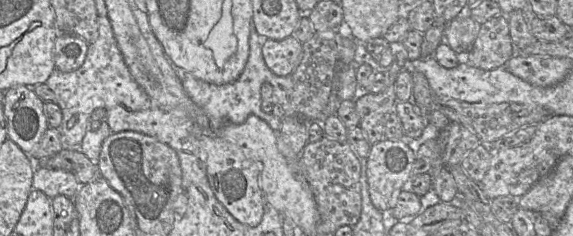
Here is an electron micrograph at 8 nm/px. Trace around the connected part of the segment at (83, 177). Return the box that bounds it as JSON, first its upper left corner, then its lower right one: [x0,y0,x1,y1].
[33,148,102,184]

